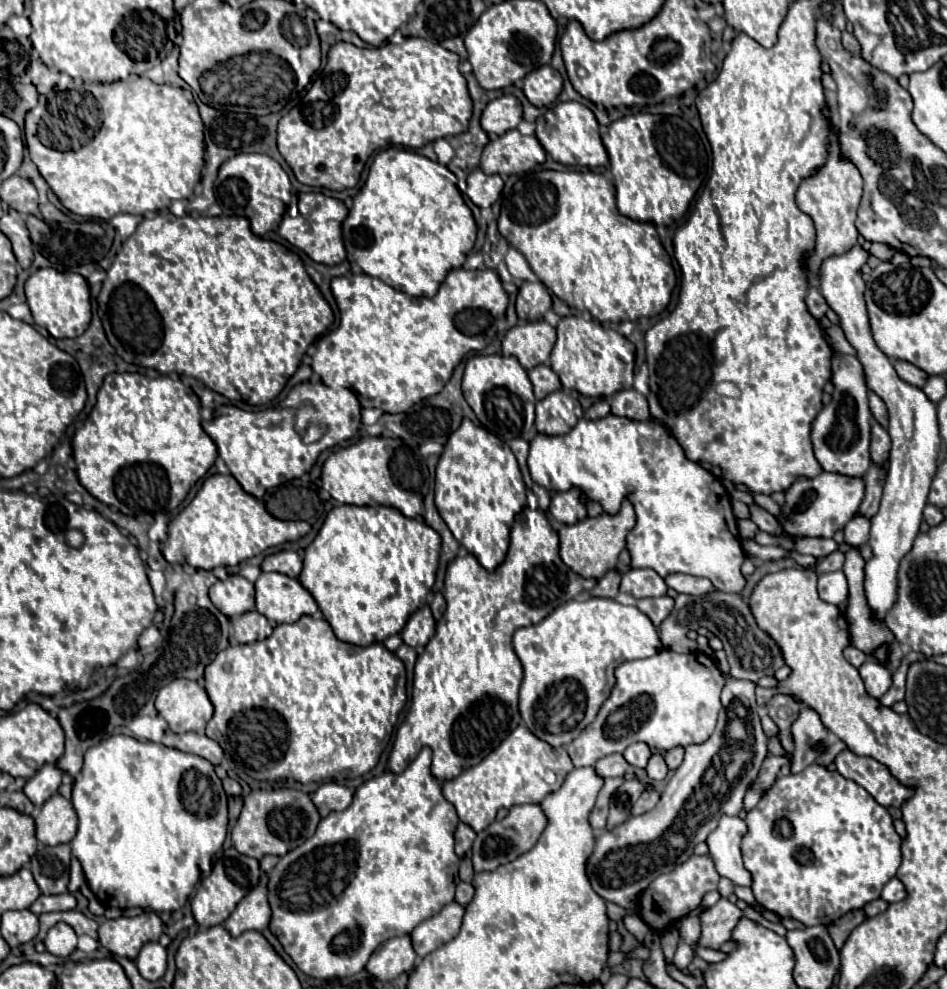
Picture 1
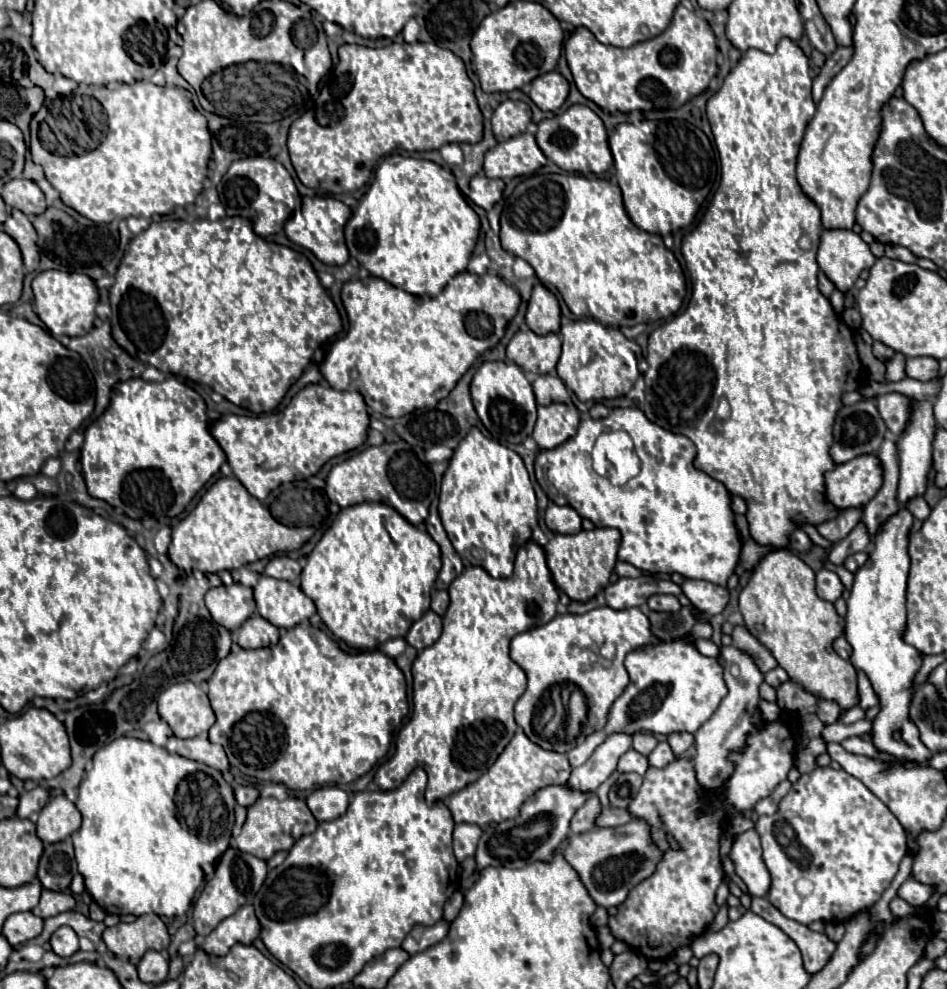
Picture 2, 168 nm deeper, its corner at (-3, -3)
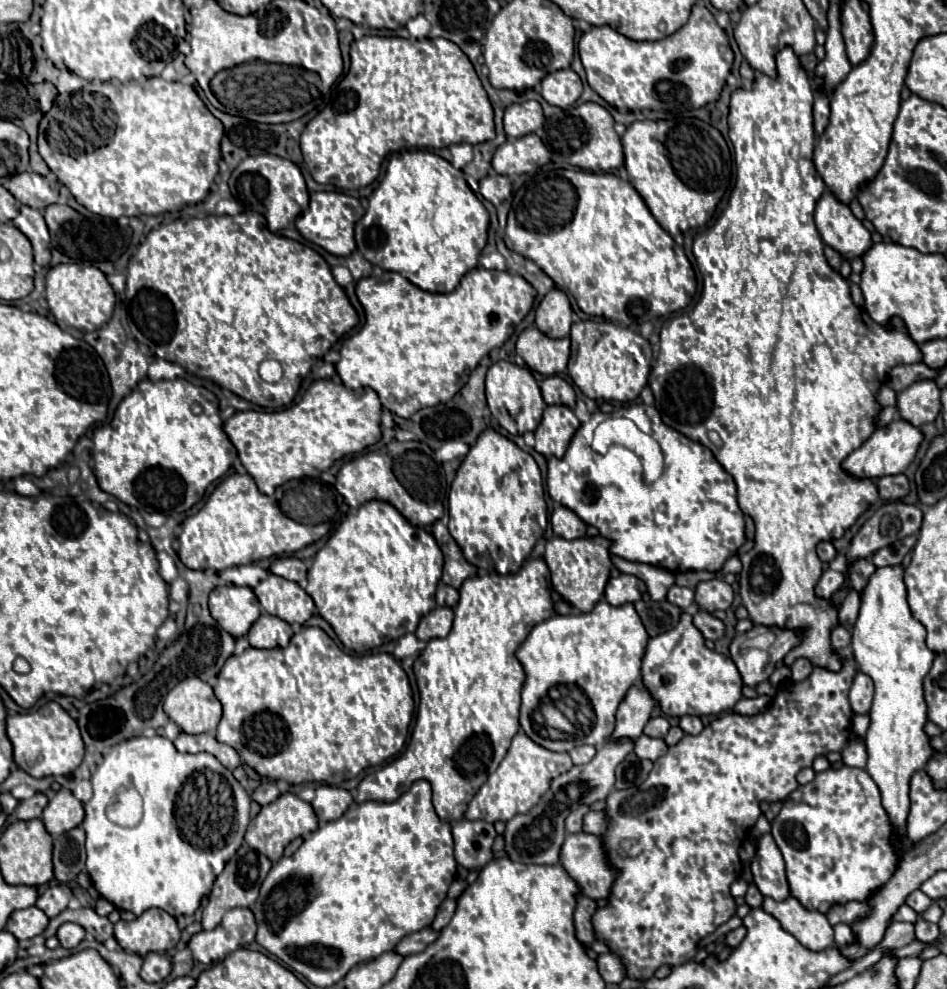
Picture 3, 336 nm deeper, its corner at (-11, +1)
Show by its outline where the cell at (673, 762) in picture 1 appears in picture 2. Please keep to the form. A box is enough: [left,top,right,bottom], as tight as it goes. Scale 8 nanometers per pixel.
[667,733,693,757]

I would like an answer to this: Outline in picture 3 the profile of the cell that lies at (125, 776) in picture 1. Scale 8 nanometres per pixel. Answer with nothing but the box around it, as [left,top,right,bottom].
[81,735,251,917]

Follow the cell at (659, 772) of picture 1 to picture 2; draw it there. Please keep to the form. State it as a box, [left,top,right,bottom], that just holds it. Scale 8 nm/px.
[649,739,675,767]

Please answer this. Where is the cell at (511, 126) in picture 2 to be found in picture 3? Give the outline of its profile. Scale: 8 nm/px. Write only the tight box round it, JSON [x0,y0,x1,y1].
[503,101,545,137]

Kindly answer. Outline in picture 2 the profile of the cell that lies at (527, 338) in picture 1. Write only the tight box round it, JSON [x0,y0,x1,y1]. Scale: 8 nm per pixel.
[507,329,561,373]

